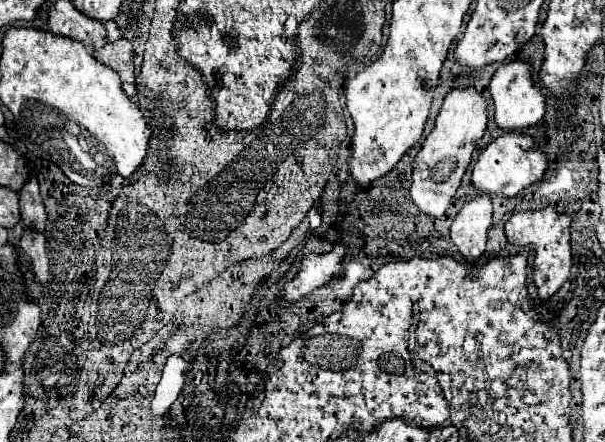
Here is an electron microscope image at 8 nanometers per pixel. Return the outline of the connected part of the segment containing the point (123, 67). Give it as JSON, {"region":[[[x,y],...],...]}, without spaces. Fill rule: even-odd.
{"region":[[[121,39],[115,43],[107,43],[107,47],[97,49],[93,55],[97,61],[101,61],[103,65],[111,67],[113,71],[117,71],[121,75],[123,89],[125,89],[127,97],[131,97],[131,99],[141,97],[137,93],[137,83],[133,77],[135,71],[133,71],[133,45],[131,45],[131,41]]]}

